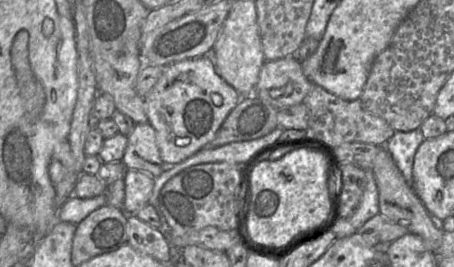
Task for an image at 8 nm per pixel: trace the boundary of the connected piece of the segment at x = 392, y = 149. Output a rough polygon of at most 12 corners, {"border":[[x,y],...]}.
{"border":[[421,129],[395,131],[385,144],[410,186]]}

